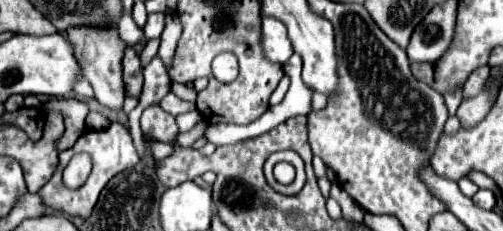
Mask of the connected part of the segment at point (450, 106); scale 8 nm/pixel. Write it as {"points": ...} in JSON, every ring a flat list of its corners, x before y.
{"points":[[460,85,456,88,455,92,443,95,450,116,456,114,456,111,462,102,462,93,463,85]]}

